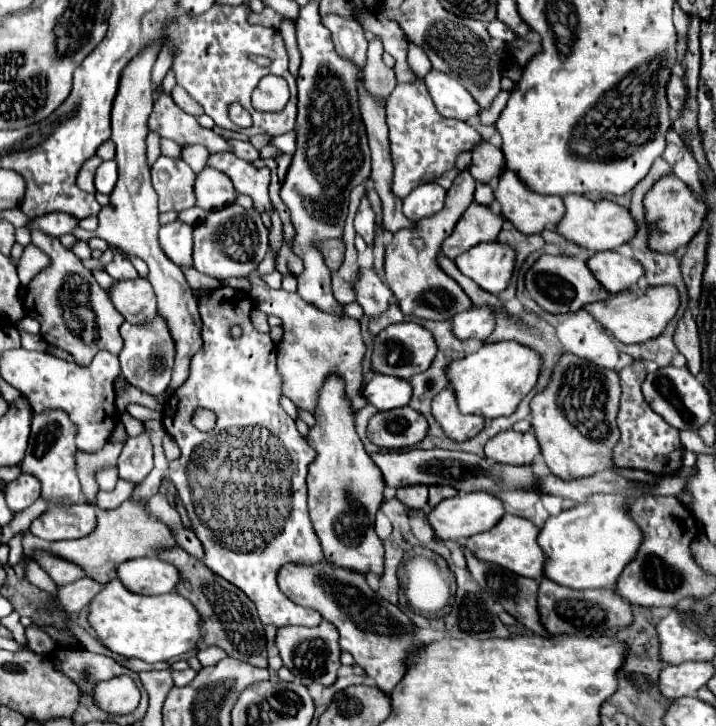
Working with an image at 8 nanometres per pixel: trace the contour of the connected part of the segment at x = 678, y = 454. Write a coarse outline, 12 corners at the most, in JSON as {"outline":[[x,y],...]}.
{"outline":[[620,371],[614,463],[656,475],[682,467],[678,429],[646,403],[646,373]]}

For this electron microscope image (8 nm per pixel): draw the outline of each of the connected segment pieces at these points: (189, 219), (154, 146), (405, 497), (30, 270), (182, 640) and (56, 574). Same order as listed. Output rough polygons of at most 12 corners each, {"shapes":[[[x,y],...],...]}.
{"shapes":[[[200,207],[182,211],[178,219],[196,225],[204,221],[206,211]],[[148,133],[148,165],[160,157],[160,135]],[[398,487],[396,499],[410,509],[428,505],[428,487]],[[28,245],[18,259],[18,277],[26,287],[50,259]],[[112,579],[88,607],[106,649],[148,663],[200,639],[178,593],[136,595]],[[44,551],[36,561],[54,579],[56,585],[84,577],[74,563]]]}

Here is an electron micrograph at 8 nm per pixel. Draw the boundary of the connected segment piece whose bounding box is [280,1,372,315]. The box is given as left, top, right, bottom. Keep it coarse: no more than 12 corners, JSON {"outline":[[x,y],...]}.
{"outline":[[300,9],[298,145],[280,189],[300,297],[342,315],[312,243],[370,179],[358,69]]}

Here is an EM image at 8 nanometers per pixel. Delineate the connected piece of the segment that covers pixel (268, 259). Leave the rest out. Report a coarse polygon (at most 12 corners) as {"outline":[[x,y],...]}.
{"outline":[[269,246],[266,256],[258,266],[259,275],[275,269],[274,252]]}

